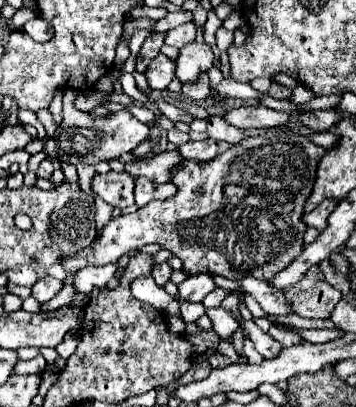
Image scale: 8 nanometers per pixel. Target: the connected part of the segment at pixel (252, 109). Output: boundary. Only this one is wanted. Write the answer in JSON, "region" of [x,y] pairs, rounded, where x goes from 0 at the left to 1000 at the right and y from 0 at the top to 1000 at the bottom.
{"region":[[[691,256],[680,265],[646,270],[629,285],[635,300],[646,300],[663,314],[770,314],[770,310],[798,310],[815,300],[809,275],[775,275],[758,270],[736,256]]]}

